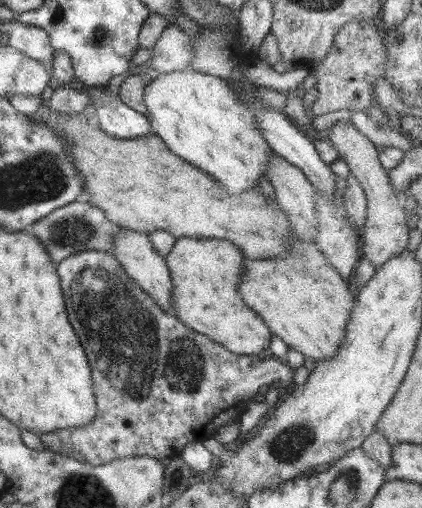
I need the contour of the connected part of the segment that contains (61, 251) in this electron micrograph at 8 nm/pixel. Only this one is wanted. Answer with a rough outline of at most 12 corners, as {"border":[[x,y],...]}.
{"border":[[82,192],[27,229],[56,266],[109,253],[121,226]]}

